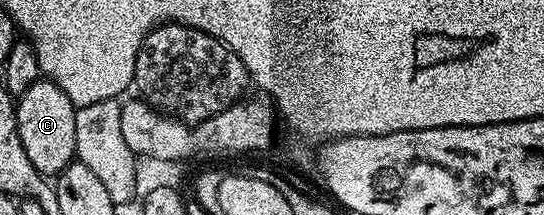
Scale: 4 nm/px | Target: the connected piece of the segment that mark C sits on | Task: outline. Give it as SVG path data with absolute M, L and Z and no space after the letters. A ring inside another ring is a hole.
M39 78L32 86L17 97L16 122L20 142L24 142L24 154L32 161L32 166L47 178L57 177L68 165L75 163L76 157L76 112L74 103L51 80Z

